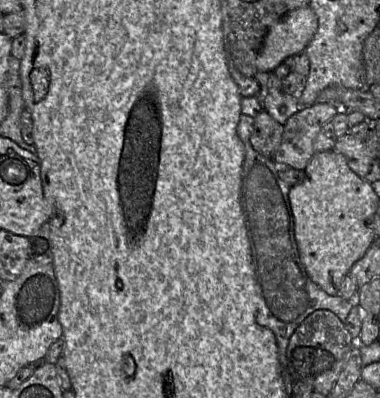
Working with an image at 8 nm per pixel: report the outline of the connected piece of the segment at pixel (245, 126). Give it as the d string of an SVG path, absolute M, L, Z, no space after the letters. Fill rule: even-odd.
M241 114L237 134L245 146L242 196L246 210L246 235L255 252L251 273L256 285L260 286L262 296L262 299L252 304L256 308L256 322L261 321L274 335L280 371L290 337L310 314L316 310L330 310L345 323L354 301L328 295L307 274L296 244L295 218L289 200L290 187L279 177L277 165L272 157L260 154L251 145L253 127L254 118Z

